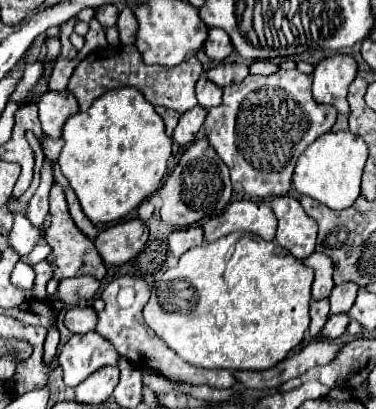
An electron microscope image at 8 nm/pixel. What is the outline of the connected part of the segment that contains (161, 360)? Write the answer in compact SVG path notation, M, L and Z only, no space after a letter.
M123 275L113 279L101 293L101 299L105 301L105 309L99 313L99 323L97 323L97 333L107 337L115 349L119 351L121 357L127 357L131 363L137 363L145 369L151 369L155 373L161 373L163 377L169 379L179 379L185 383L193 383L193 385L211 385L217 389L229 389L233 387L235 379L231 375L231 371L225 369L203 369L203 367L193 367L181 361L181 357L177 357L177 353L173 349L169 349L165 345L163 339L159 339L159 335L153 333L153 329L145 323L143 319L143 307L149 301L149 285L139 279L139 277L131 277L131 275Z

